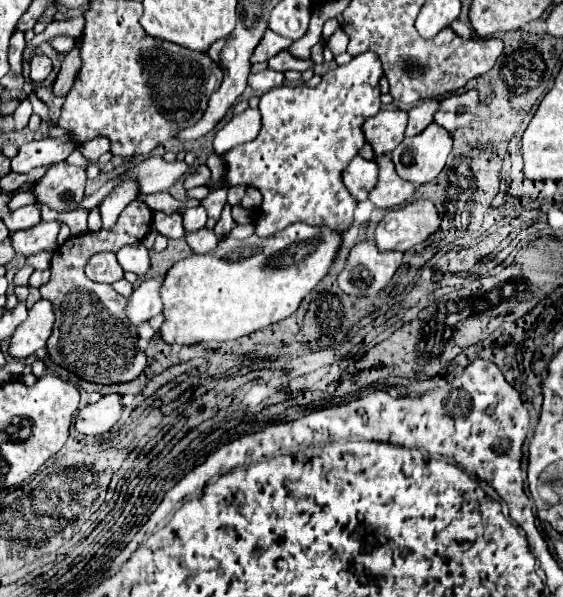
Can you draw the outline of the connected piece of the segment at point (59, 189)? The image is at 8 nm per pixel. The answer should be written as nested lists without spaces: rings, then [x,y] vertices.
[[[54,163],[46,175],[34,185],[38,203],[46,203],[56,211],[74,209],[76,203],[84,197],[86,169],[74,167],[68,163]]]

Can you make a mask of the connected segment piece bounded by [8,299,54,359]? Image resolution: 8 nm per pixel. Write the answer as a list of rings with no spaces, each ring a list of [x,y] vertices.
[[[40,299],[34,309],[30,309],[28,317],[24,323],[20,323],[10,337],[10,347],[8,355],[16,359],[26,359],[34,355],[38,349],[42,349],[50,337],[54,323],[54,313],[52,313],[52,303],[46,299]]]

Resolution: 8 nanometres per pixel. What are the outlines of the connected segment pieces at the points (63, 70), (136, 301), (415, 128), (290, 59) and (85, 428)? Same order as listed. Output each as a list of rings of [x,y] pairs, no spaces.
[[[74,47],[72,51],[66,53],[66,57],[62,61],[62,67],[60,67],[56,81],[52,85],[52,93],[56,97],[66,97],[76,75],[78,75],[78,71],[80,71],[80,51],[78,51],[78,47]]]
[[[152,277],[144,279],[136,285],[132,291],[130,303],[126,307],[126,315],[134,325],[140,325],[158,313],[162,313],[162,299],[160,299],[160,287],[164,277]]]
[[[428,99],[416,107],[412,107],[408,111],[408,127],[406,127],[406,137],[412,137],[412,135],[418,135],[422,133],[430,123],[432,123],[432,117],[438,109],[438,99]]]
[[[282,51],[280,55],[274,55],[270,61],[268,61],[270,69],[274,71],[286,71],[286,69],[296,69],[296,71],[306,71],[306,69],[312,69],[314,67],[314,61],[312,59],[298,59],[294,55],[290,55],[288,51]]]
[[[104,395],[98,403],[78,411],[74,427],[78,433],[84,435],[102,435],[112,429],[120,415],[122,415],[120,395]]]

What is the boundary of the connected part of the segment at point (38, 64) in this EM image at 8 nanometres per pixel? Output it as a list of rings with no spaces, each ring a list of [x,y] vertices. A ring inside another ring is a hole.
[[[34,55],[32,57],[32,67],[30,67],[30,79],[32,81],[44,81],[50,71],[52,71],[52,61],[46,55]]]

